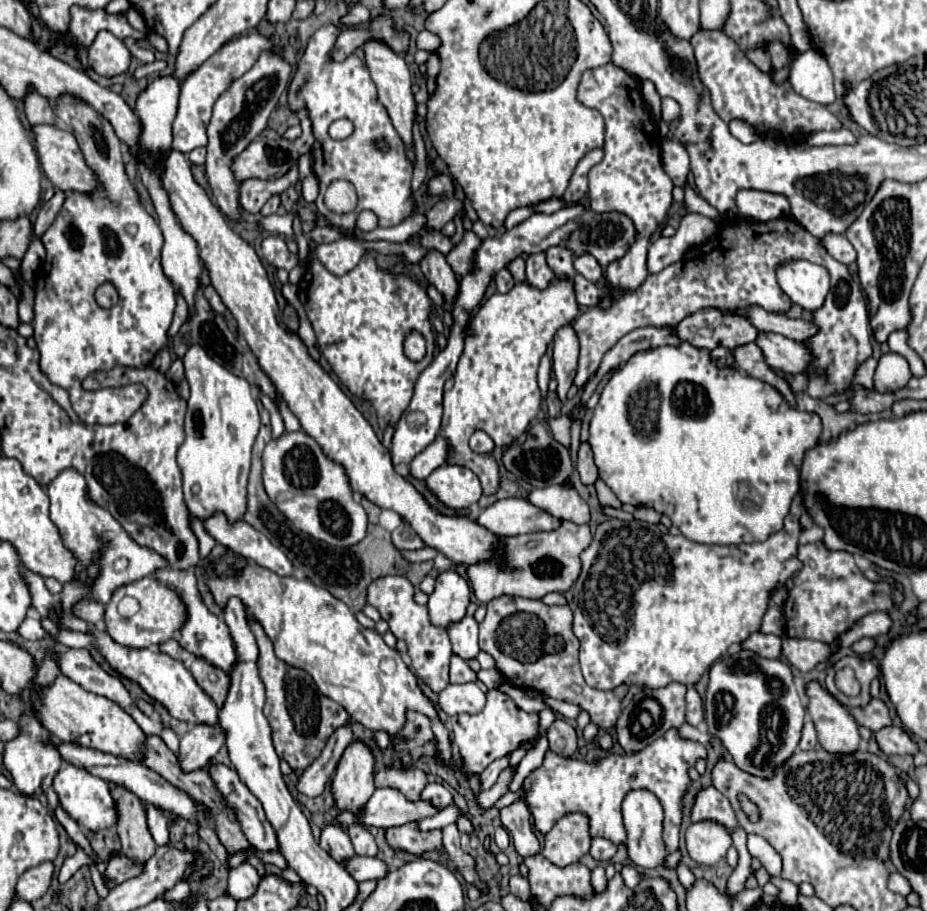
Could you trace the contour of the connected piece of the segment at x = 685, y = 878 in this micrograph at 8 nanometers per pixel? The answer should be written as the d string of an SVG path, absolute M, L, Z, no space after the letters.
M682 861L678 863L677 874L680 883L685 889L691 888L696 880L692 871Z

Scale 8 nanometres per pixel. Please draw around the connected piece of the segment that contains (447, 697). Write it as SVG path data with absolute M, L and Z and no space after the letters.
M449 684L439 692L439 706L447 716L455 714L479 714L485 706L485 692L475 684Z

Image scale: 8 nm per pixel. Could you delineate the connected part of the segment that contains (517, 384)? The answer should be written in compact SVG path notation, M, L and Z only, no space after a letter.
M555 278L545 290L533 288L527 282L517 282L509 292L505 294L493 294L477 312L477 316L471 318L471 330L473 334L467 336L465 350L457 364L457 380L455 388L444 392L443 395L443 415L440 427L440 435L449 440L453 456L447 460L447 464L461 464L473 470L483 486L485 494L493 494L499 488L499 464L495 458L487 454L475 454L469 448L469 436L479 428L485 430L493 440L495 446L509 446L517 436L521 436L529 422L537 416L539 404L541 404L541 392L537 386L537 368L539 360L545 354L549 342L553 340L555 332L571 324L573 318L577 316L579 308L575 302L575 292L573 292L573 280L565 278Z

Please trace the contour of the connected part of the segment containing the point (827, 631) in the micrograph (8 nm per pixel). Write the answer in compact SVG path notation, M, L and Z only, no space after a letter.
M819 540L799 546L799 560L803 568L793 576L793 588L787 596L789 602L783 606L789 638L811 638L833 644L865 614L893 608L891 584L867 580L857 568L853 554L845 550L827 550Z

